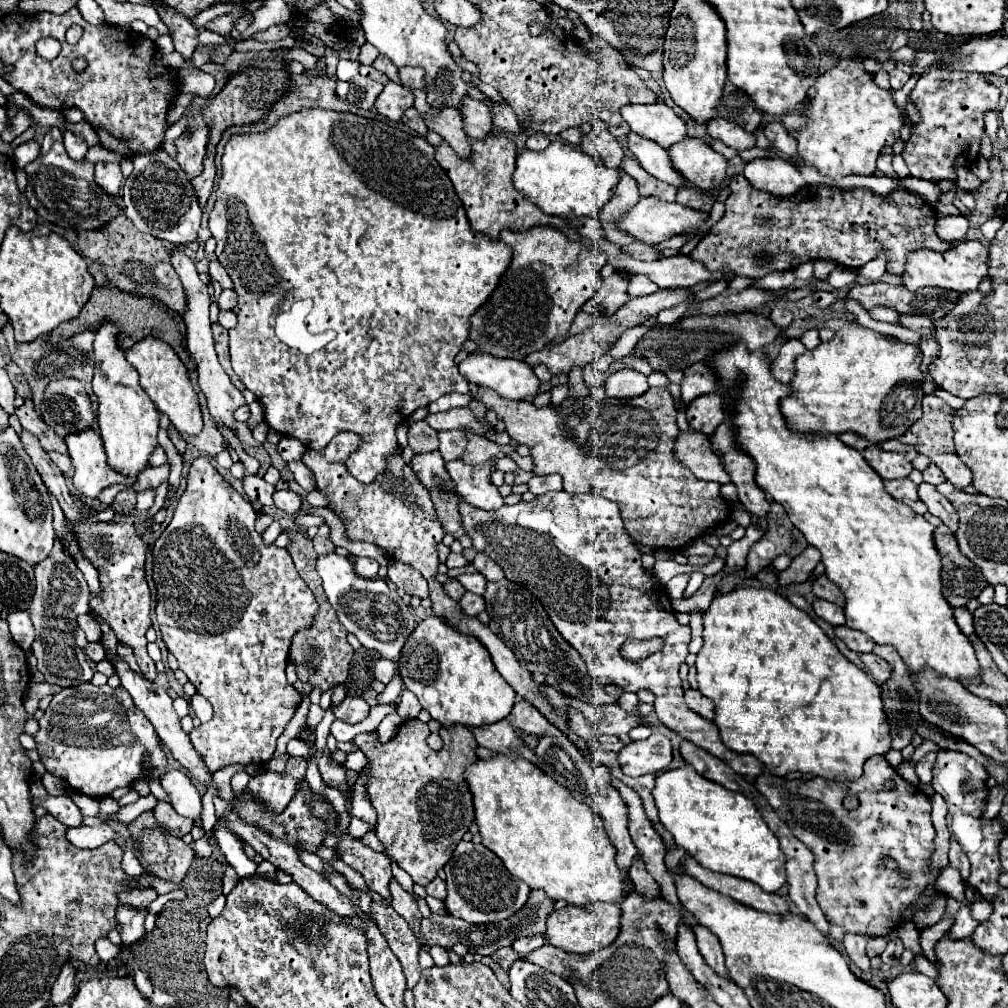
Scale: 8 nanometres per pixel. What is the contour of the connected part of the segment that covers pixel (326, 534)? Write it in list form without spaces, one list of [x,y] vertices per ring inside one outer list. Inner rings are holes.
[[[326,524],[318,526],[318,534],[314,538],[314,550],[318,556],[320,554],[334,554],[334,550],[336,550],[336,546],[330,540],[330,528]]]

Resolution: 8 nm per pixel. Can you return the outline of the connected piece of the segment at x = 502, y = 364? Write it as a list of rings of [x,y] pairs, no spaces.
[[[474,352],[458,364],[458,370],[470,384],[492,388],[506,400],[518,402],[528,396],[536,396],[540,390],[540,380],[532,372],[532,366],[518,360]]]

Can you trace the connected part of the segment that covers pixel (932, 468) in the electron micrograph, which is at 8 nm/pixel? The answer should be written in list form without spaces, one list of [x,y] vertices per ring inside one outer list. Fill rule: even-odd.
[[[930,464],[924,472],[922,472],[922,476],[924,476],[924,480],[928,480],[928,484],[934,484],[934,486],[938,486],[938,484],[942,484],[946,478],[944,478],[944,474],[942,474],[942,470],[936,466],[936,464]]]

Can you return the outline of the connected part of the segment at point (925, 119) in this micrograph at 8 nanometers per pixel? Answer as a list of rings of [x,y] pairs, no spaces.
[[[934,68],[920,76],[916,88],[910,92],[912,102],[918,106],[922,120],[912,130],[910,140],[902,150],[902,158],[916,178],[938,184],[940,178],[956,178],[960,166],[970,166],[978,156],[980,140],[984,138],[984,114],[996,110],[998,88],[978,72],[950,72]]]

